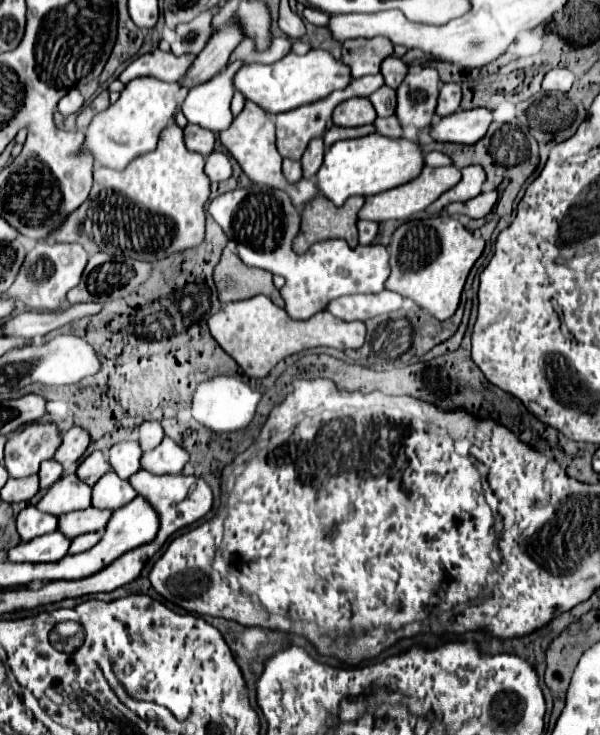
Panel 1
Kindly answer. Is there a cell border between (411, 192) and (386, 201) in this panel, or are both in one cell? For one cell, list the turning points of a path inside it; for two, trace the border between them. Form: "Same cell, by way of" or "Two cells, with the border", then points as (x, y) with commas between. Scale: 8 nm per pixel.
Same cell, by way of (400, 202)

